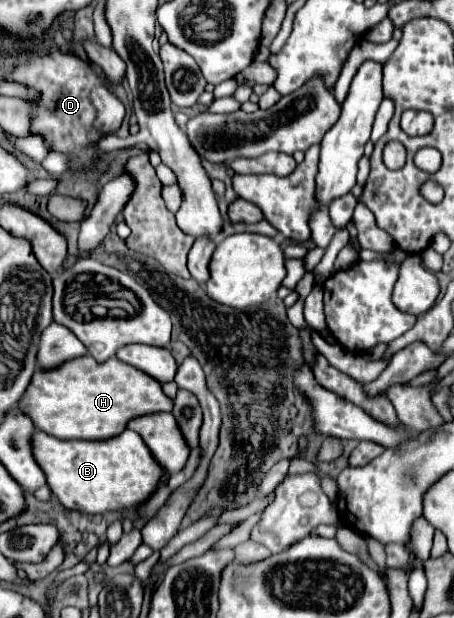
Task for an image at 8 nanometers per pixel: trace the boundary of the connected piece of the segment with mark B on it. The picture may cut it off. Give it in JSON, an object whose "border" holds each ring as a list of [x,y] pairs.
{"border":[[[129,429],[109,441],[59,441],[57,437],[35,431],[31,449],[37,465],[45,473],[51,493],[67,505],[67,509],[79,509],[83,513],[135,507],[157,489],[159,473],[163,473],[141,437]]]}

